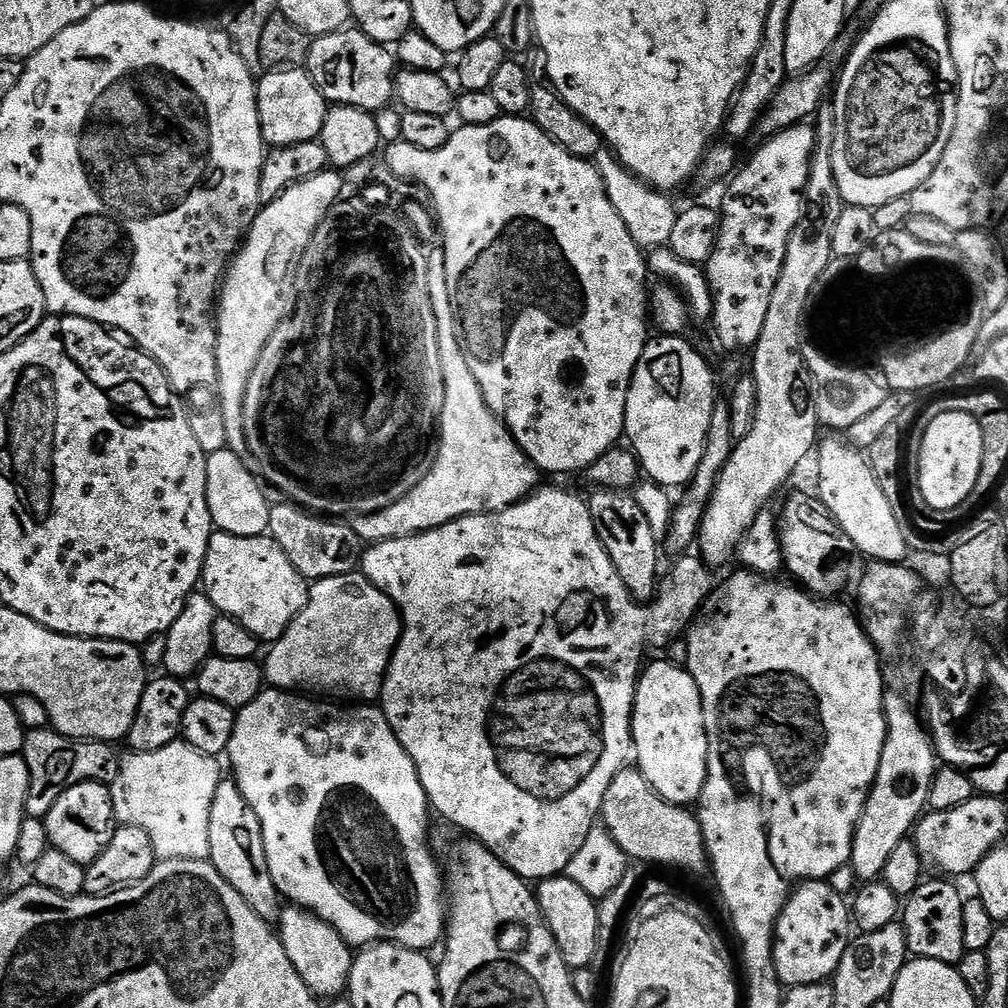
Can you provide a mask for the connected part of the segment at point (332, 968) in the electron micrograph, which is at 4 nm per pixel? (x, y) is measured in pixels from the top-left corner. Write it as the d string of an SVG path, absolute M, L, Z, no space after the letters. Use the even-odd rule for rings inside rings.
M288 906L284 917L278 924L278 935L284 943L286 954L298 970L302 982L312 991L317 998L336 998L347 989L348 975L352 969L354 952L350 945L344 941L329 924L321 920L313 912L307 911L299 906Z

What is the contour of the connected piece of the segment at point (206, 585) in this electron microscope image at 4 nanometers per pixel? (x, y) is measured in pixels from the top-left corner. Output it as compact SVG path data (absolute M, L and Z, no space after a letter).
M219 530L213 531L210 542L208 543L208 553L204 559L202 591L204 595L210 598L210 602L215 606L219 615L234 617L239 624L246 626L246 630L250 630L250 634L254 634L257 640L261 642L275 642L279 640L280 635L290 627L290 625L294 622L296 615L298 615L306 606L309 587L309 581L300 576L298 574L298 570L294 570L294 566L290 566L290 558L286 558L286 554L282 554L282 550L272 541L271 536L267 534L262 536L235 536L229 532L221 532Z

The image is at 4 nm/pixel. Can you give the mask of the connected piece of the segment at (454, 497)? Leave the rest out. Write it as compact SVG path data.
M440 326L436 330L438 362L444 383L444 405L438 421L440 449L436 452L436 461L428 476L421 480L419 477L410 491L403 493L389 508L373 512L371 516L356 516L351 521L360 541L369 545L429 532L463 516L501 512L537 491L541 483L540 469L528 459L515 438L486 406L484 395L470 374L457 333L448 328Z

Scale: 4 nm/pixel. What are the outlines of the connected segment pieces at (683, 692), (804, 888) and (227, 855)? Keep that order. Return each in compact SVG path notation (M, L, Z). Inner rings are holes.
M664 660L650 664L640 673L640 679L636 682L636 701L632 704L634 764L640 769L646 782L650 782L653 790L666 802L692 806L699 801L708 773L708 739L704 729L700 691L687 667L680 665L679 668L678 665L667 664Z
M809 880L801 883L799 887L793 891L788 897L786 906L782 910L782 914L776 923L776 943L772 945L772 960L776 963L776 976L779 978L781 985L793 988L794 986L802 986L803 984L823 984L838 970L838 962L842 962L842 954L846 954L849 940L854 936L854 920L850 915L850 904L843 895L840 895L837 890L831 888L828 882L822 880Z
M222 778L218 782L218 788L214 790L214 800L210 802L210 854L208 860L216 867L218 874L222 874L222 878L226 878L226 882L230 882L230 886L234 886L234 890L245 894L257 892L260 896L268 896L277 891L266 862L262 822L258 822L258 814L254 814L250 802L246 802L242 790L232 778Z

